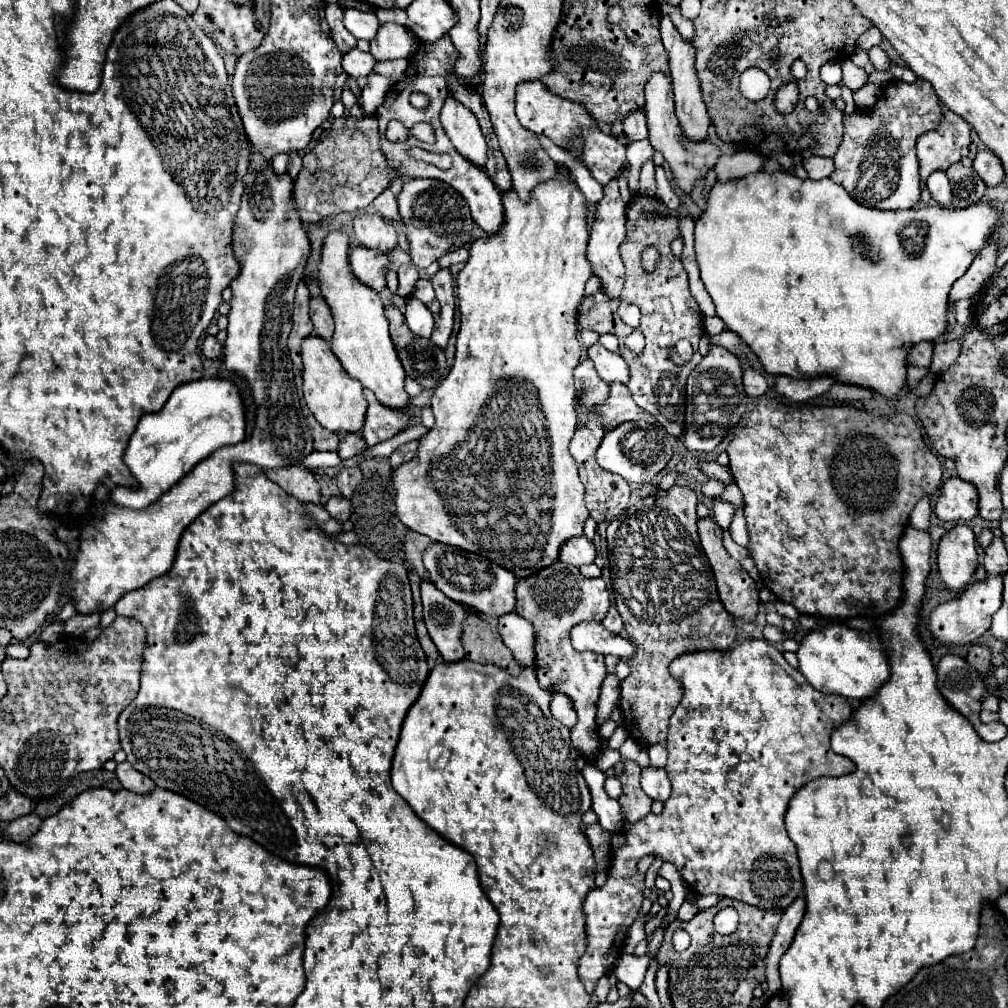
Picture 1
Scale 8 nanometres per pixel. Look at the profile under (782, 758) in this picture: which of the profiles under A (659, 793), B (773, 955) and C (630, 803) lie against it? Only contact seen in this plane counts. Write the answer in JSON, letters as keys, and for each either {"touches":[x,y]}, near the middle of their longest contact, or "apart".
{"A":{"touches":[670,783]},"B":{"touches":[793,899]},"C":{"touches":[637,821]}}

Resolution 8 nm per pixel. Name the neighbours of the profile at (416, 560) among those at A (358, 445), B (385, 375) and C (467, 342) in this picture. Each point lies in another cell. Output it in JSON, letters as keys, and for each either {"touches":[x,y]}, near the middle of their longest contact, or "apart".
{"A":"apart","B":"apart","C":{"touches":[422,533]}}

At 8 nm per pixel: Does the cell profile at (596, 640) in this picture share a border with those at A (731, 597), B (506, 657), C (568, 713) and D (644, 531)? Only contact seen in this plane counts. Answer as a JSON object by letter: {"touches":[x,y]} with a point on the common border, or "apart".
{"A":"apart","B":"apart","C":"apart","D":{"touches":[634,647]}}

